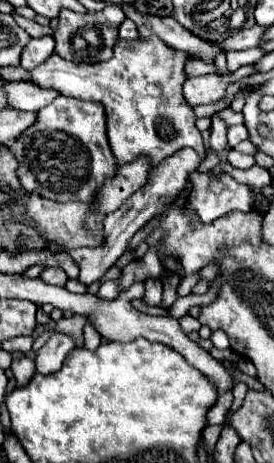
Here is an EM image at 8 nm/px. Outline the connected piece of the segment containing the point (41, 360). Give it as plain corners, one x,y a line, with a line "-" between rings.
59,333
51,335
51,339
45,343
45,347
39,349
39,353
35,357
35,373
51,375
51,373
59,371
65,355
71,349
75,349
73,339
69,339
67,335
59,335

